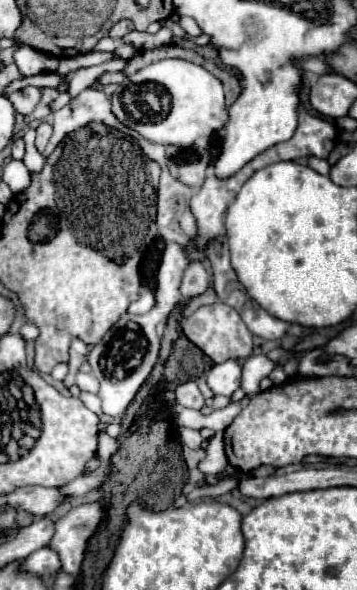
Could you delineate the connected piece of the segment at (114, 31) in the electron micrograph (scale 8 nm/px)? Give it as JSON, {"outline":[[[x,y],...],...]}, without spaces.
{"outline":[[[122,19],[122,21],[118,21],[112,29],[110,29],[110,37],[112,39],[120,39],[120,37],[124,37],[126,33],[130,33],[134,29],[134,23],[132,21],[128,21],[128,19]]]}

